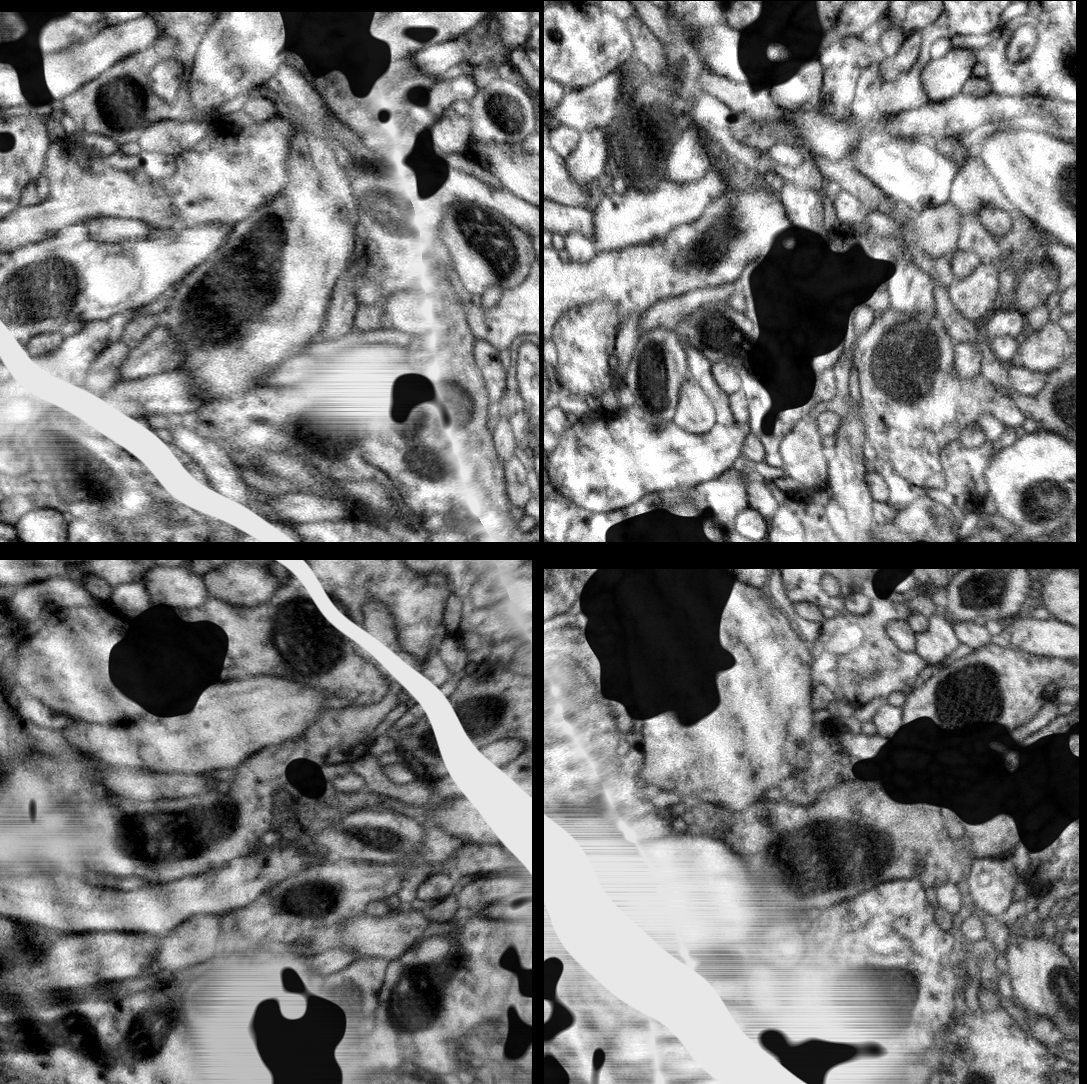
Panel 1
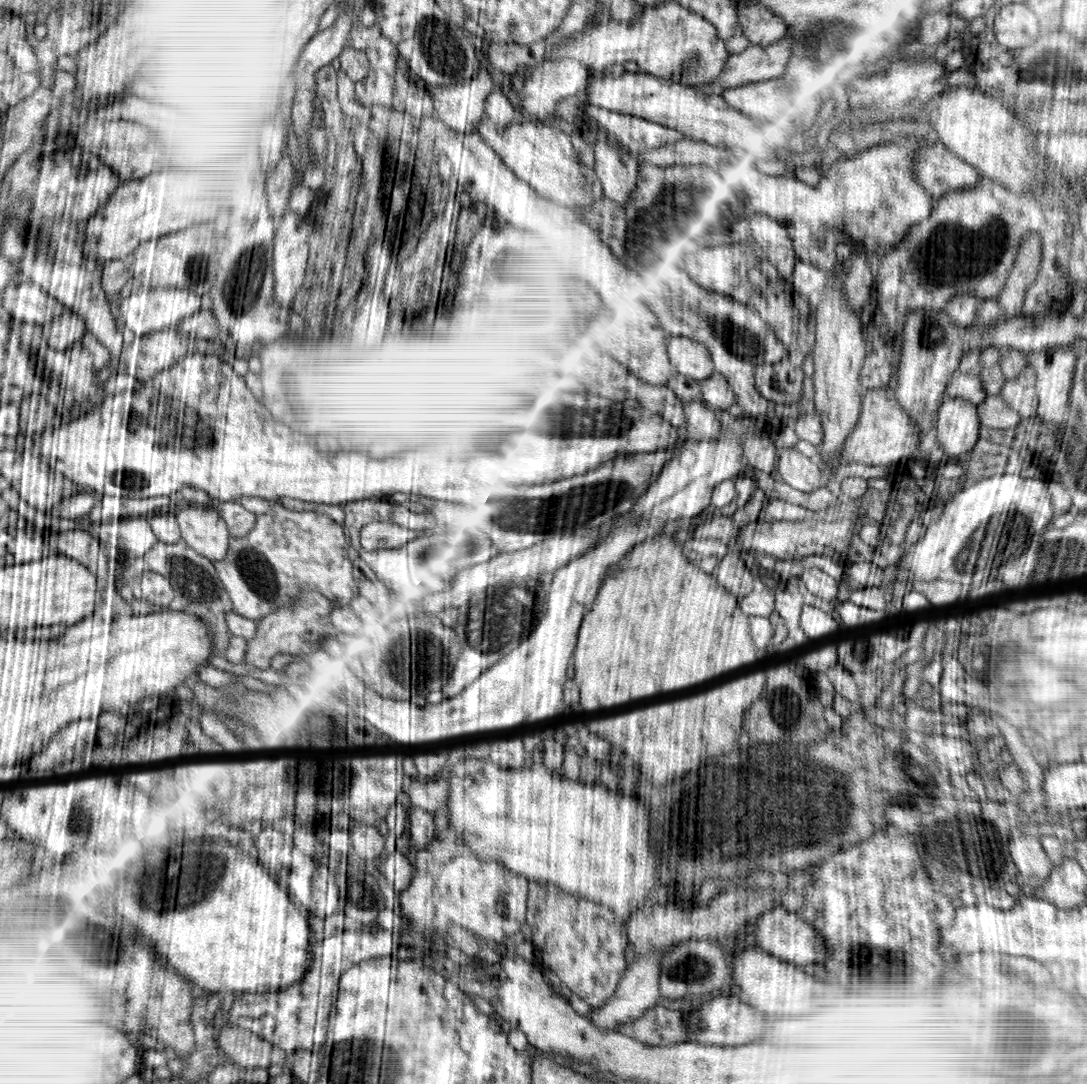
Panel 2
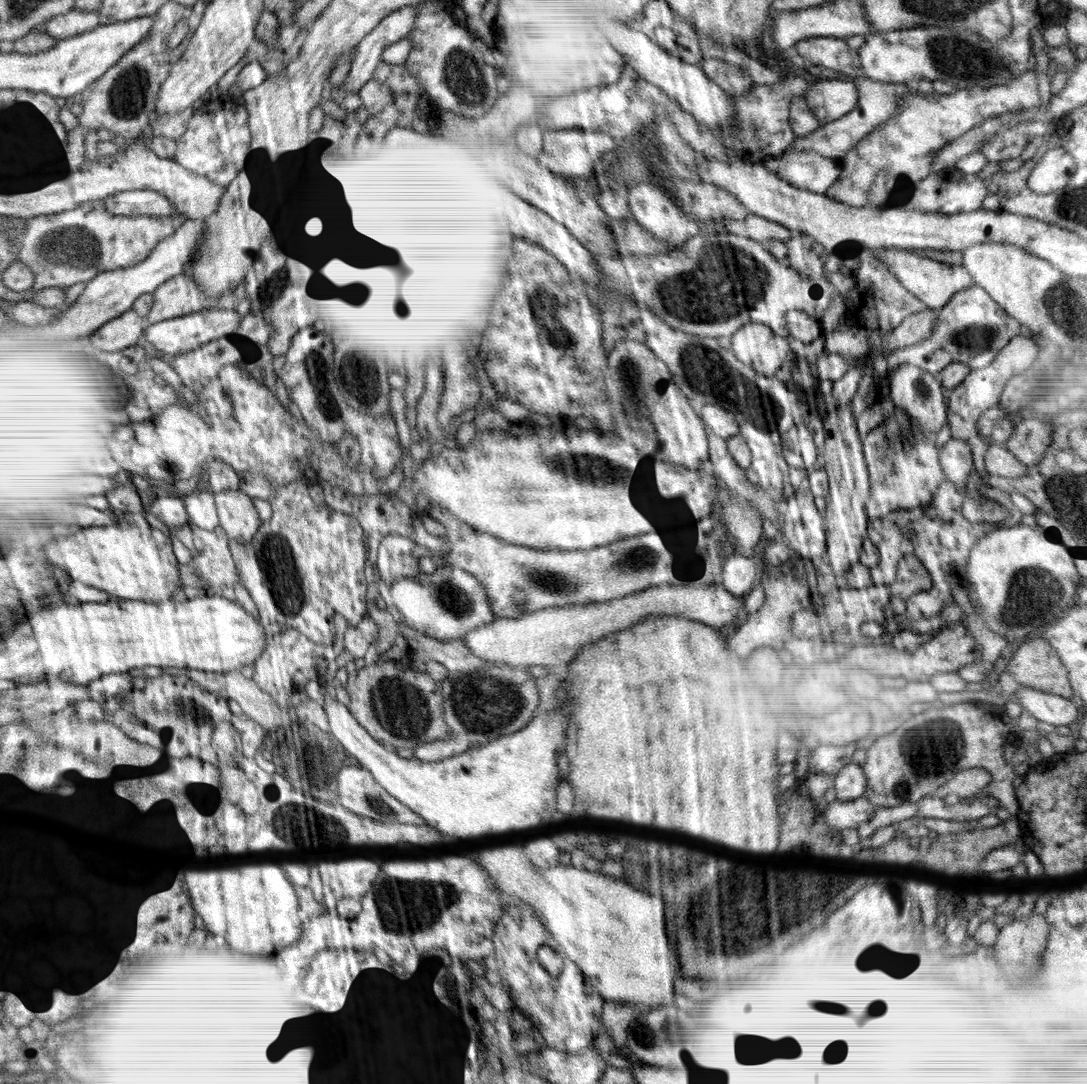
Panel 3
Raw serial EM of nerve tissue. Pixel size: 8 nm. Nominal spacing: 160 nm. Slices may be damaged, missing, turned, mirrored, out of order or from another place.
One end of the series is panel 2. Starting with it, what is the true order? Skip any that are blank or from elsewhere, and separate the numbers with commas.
2, 3, 1

